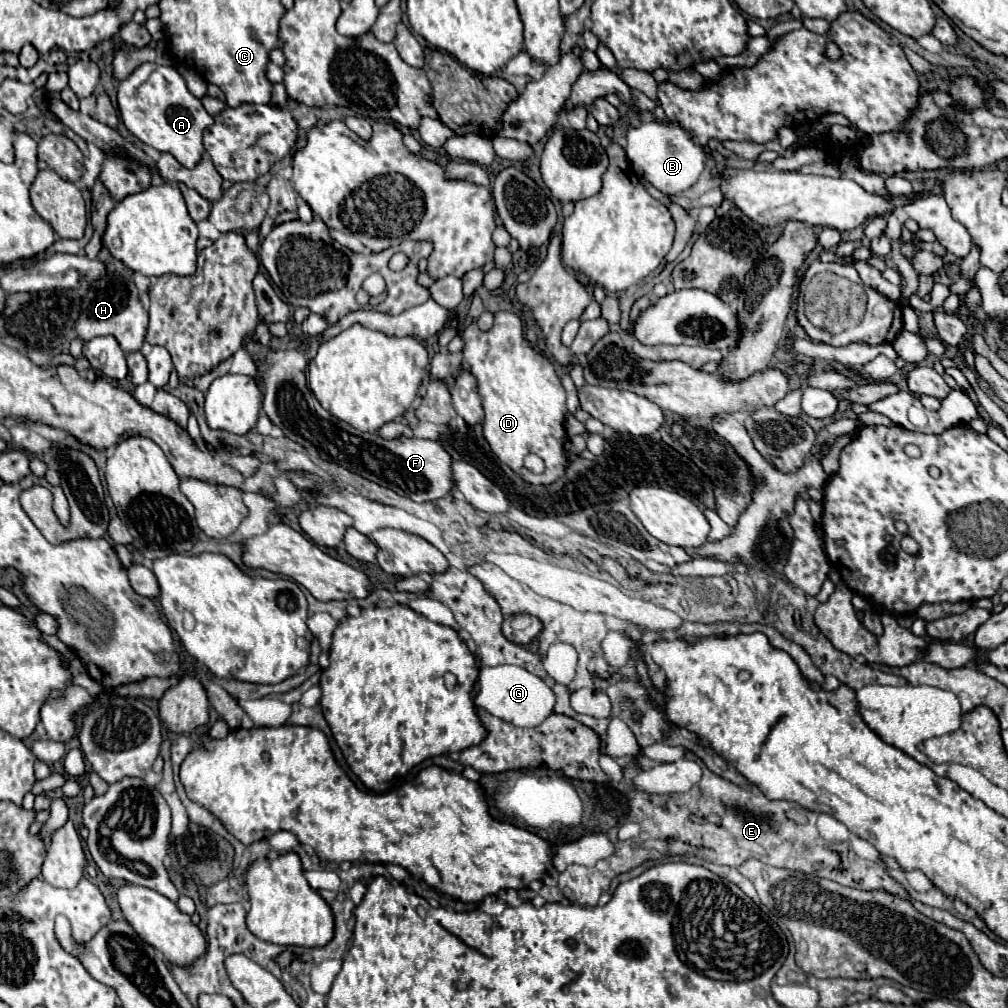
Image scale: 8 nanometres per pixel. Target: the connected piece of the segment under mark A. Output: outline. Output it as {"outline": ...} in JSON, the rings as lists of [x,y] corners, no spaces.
{"outline":[[[142,63],[128,79],[120,81],[118,109],[126,129],[142,143],[160,153],[172,153],[180,165],[188,169],[200,163],[204,155],[202,133],[214,123],[214,119],[206,113],[202,101],[188,91],[186,79],[174,67]]]}

